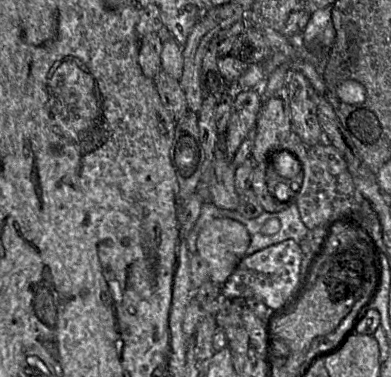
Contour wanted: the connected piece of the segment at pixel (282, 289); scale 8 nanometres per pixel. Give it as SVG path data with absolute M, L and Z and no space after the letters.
M285 240L253 254L246 254L221 285L221 296L223 299L257 300L275 312L284 306L302 286L306 269L301 274L301 262L300 244L293 240Z

